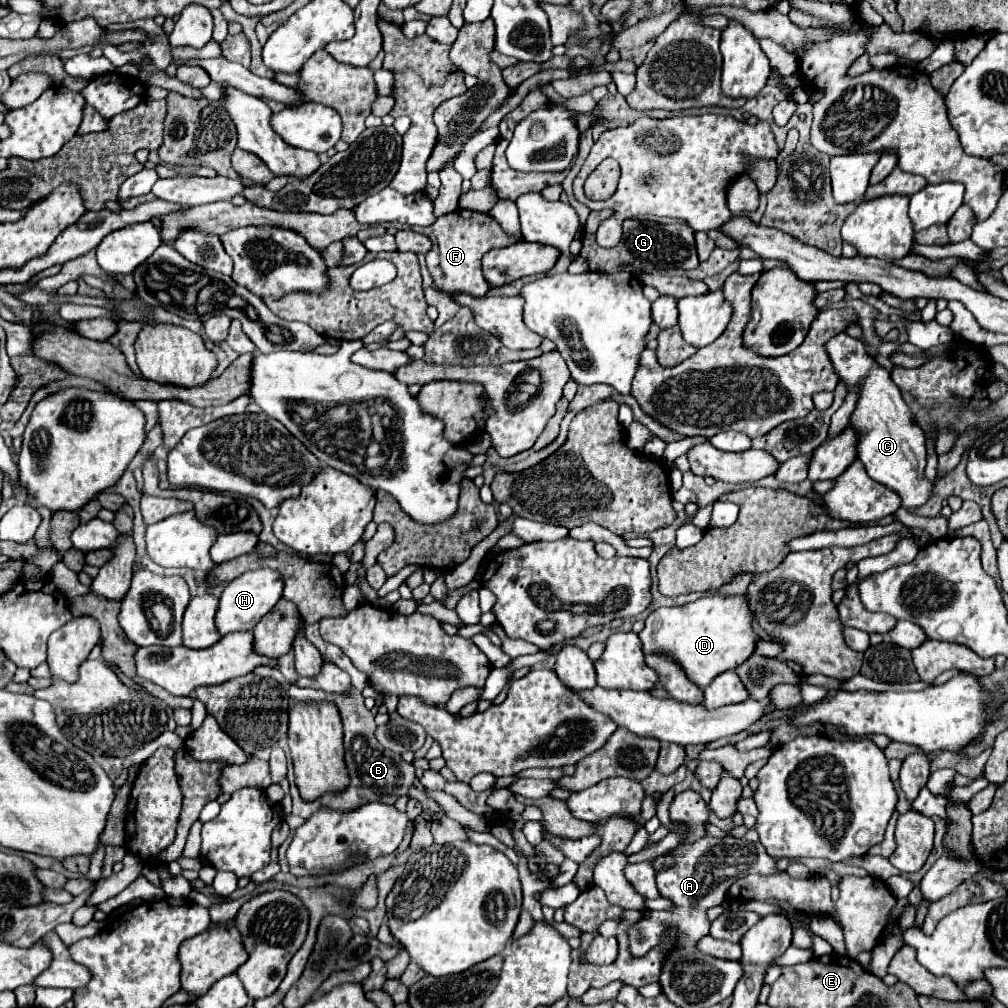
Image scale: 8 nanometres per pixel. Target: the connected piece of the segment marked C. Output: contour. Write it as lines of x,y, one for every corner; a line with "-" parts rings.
837,334
827,342
827,352
839,378
847,384
847,390
851,390
855,384
861,384
859,402
851,414
851,424
859,432
857,458
865,464
867,474
875,482
899,494
901,506
905,510
923,506
933,494
933,482
925,478
925,432
915,422
911,408
901,398
899,388
893,384
889,372
867,354
863,342
847,334

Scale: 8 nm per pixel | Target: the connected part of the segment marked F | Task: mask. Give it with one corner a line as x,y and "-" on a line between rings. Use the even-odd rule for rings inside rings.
455,210
451,214
437,218
433,226
409,226
409,228
431,238
433,248
427,254
427,268
433,276
437,290
447,292
447,294
467,292
471,296
485,296
489,290
489,284
485,276
481,274
483,254
493,248
503,248
513,242
519,242
521,238
521,232
509,236
495,218
483,212
473,212
473,210
-
477,272
481,276
477,276

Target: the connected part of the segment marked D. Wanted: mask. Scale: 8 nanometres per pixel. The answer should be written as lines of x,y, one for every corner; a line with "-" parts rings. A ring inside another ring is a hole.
703,596
685,606
657,608
647,620
645,628
639,632
643,652
671,654
687,676
699,686
705,688
715,676
725,670
733,670
743,664
753,652
761,636
753,630
755,616
749,610
747,596

